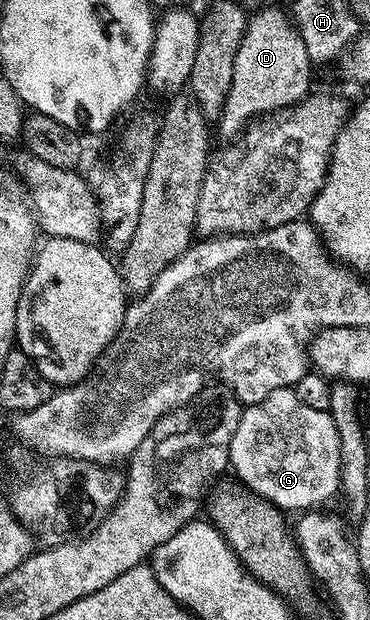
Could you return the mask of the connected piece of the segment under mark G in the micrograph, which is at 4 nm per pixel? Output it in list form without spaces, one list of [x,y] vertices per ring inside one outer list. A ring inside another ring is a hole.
[[[293,387],[275,389],[275,393],[271,393],[263,401],[248,404],[242,410],[235,437],[231,437],[229,467],[242,479],[240,482],[248,490],[261,499],[266,499],[274,507],[280,507],[282,512],[304,513],[320,508],[325,505],[321,503],[337,495],[337,482],[341,479],[339,433],[335,429],[335,421],[328,411],[303,405]]]

